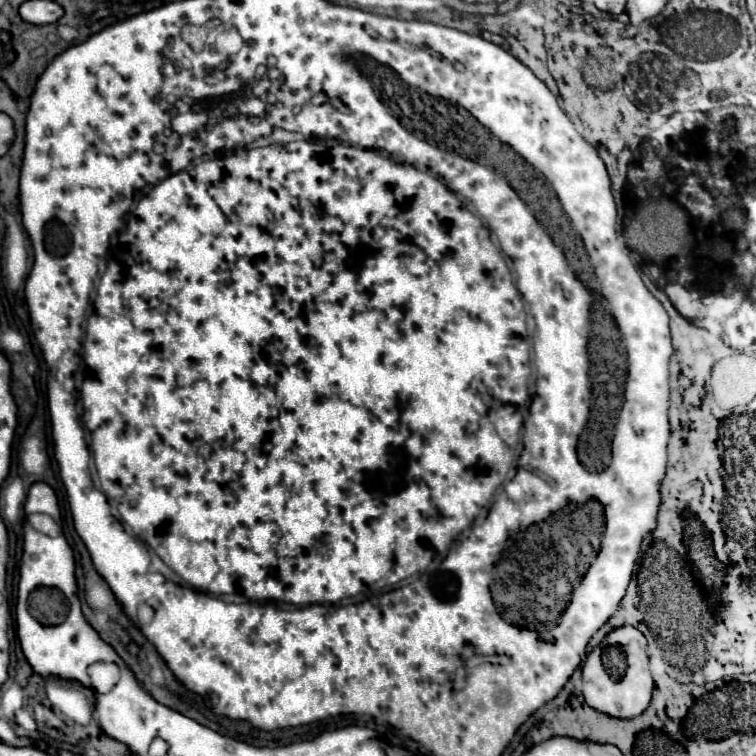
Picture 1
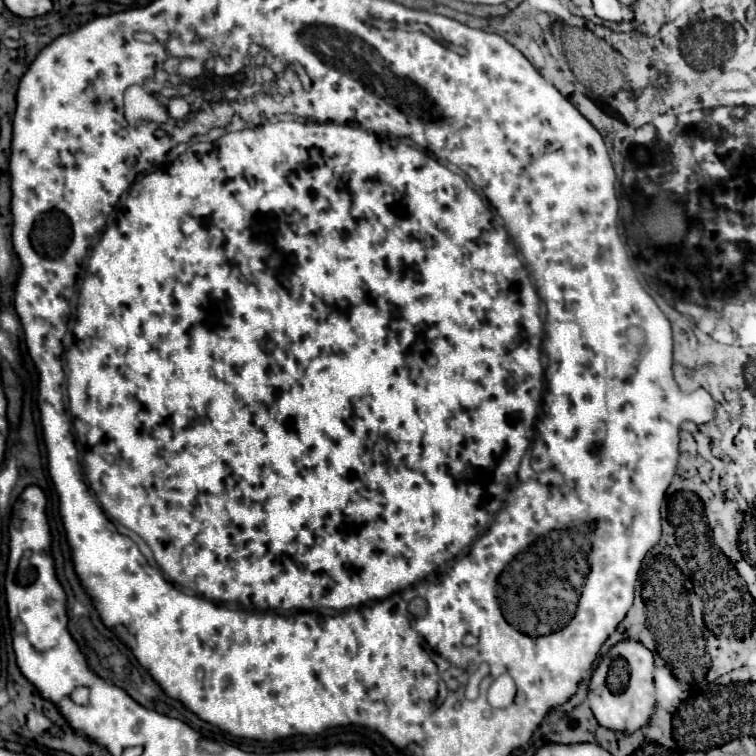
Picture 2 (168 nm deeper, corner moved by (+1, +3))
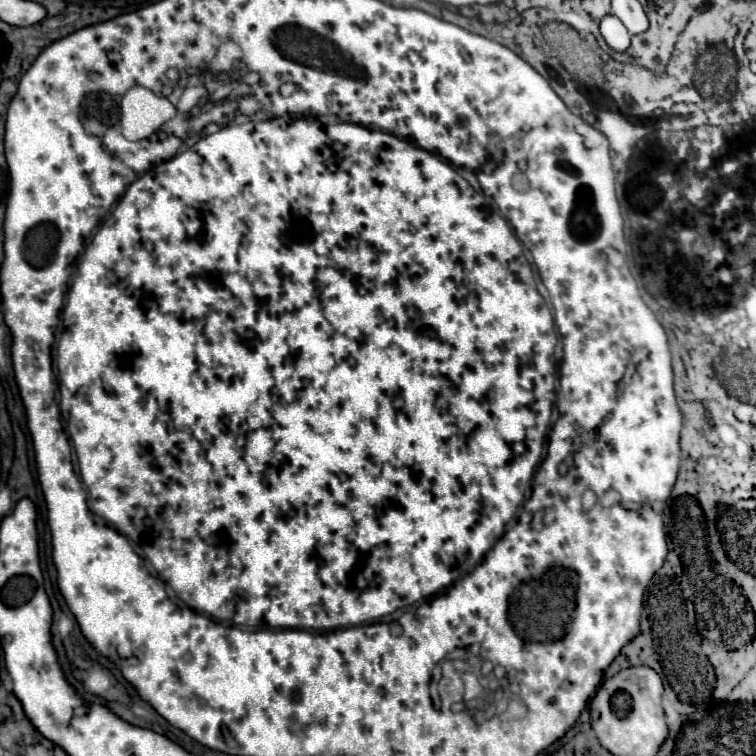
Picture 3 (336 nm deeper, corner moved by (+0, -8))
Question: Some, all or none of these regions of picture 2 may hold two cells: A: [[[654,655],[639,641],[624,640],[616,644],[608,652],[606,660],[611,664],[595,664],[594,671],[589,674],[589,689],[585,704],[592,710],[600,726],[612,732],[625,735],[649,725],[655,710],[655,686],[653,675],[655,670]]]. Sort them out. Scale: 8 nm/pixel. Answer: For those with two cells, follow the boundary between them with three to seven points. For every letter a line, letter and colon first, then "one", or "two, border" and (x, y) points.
A: one

